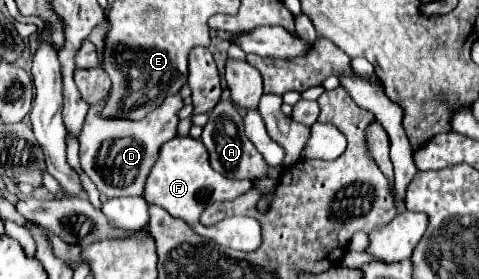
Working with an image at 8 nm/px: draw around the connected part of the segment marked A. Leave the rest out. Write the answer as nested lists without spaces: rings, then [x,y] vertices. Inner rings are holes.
[[[220,99],[218,105],[208,113],[208,123],[202,129],[202,143],[206,145],[210,153],[210,165],[214,171],[220,171],[226,177],[232,179],[256,179],[256,177],[270,177],[278,179],[280,177],[280,167],[272,169],[264,163],[252,141],[244,135],[244,125],[242,125],[242,113],[240,109],[230,101],[230,99]]]

